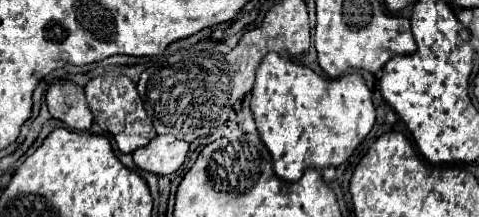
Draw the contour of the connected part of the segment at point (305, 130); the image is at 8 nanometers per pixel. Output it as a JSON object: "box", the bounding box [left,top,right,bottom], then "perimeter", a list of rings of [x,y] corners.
{"box":[251,52,375,182],"perimeter":[[[275,52],[267,54],[257,68],[251,110],[261,140],[273,156],[273,170],[287,182],[297,182],[309,166],[321,170],[343,164],[375,124],[371,90],[359,72],[323,78]]]}

